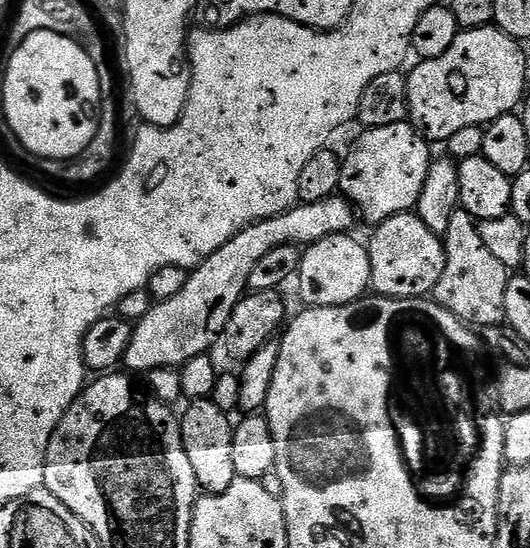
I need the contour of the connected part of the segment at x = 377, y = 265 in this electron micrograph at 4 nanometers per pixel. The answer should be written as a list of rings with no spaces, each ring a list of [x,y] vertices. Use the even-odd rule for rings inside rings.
[[[419,214],[390,216],[375,227],[366,245],[372,273],[371,289],[381,298],[422,298],[431,295],[446,268],[446,252],[441,235],[430,232]]]

